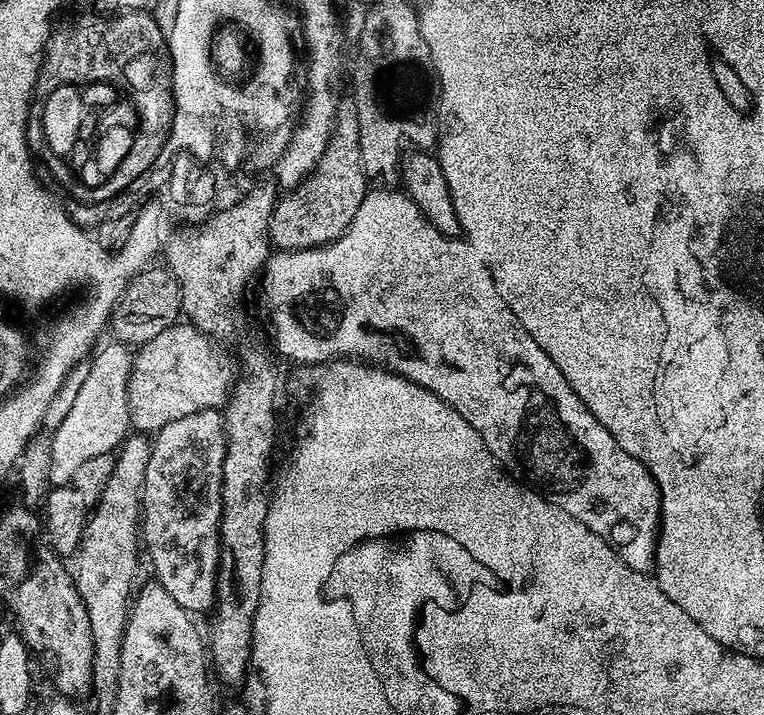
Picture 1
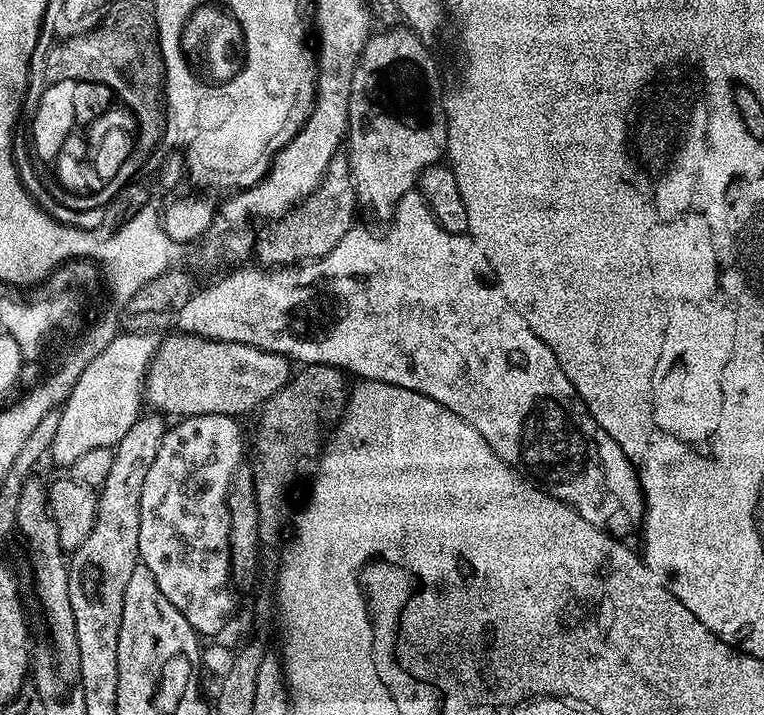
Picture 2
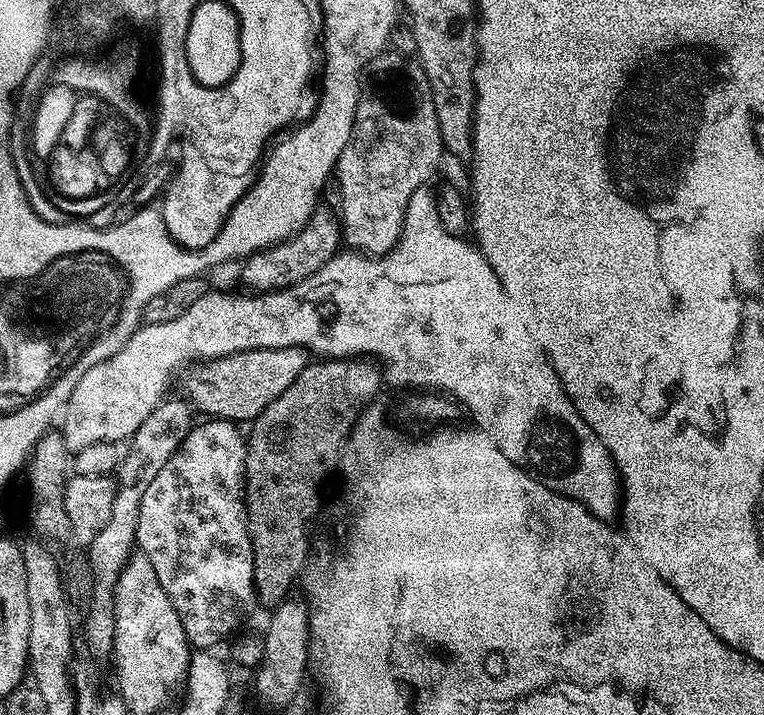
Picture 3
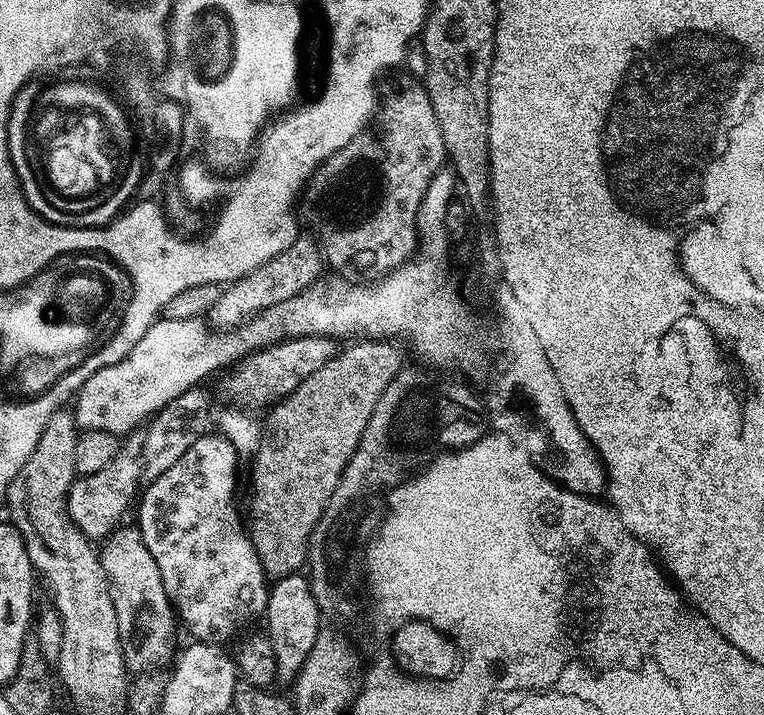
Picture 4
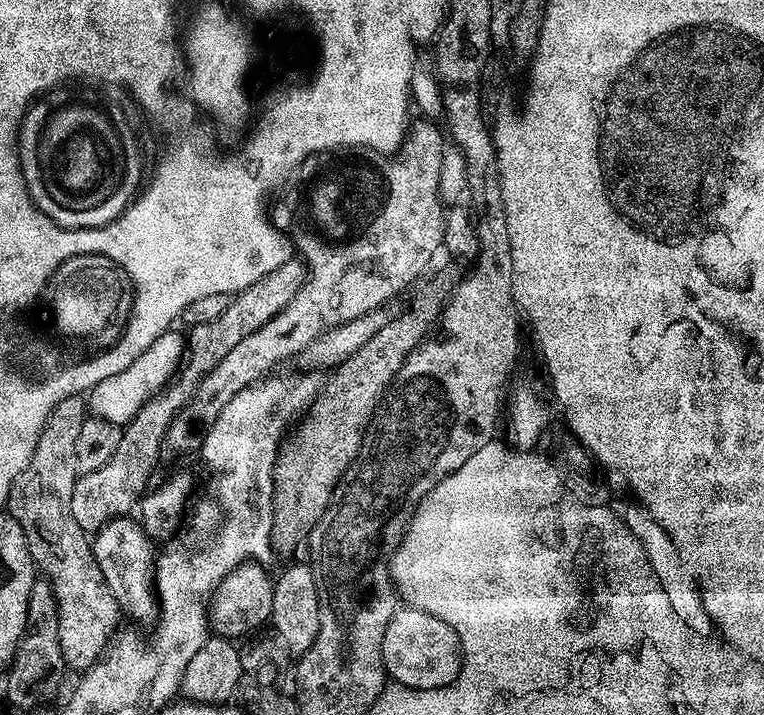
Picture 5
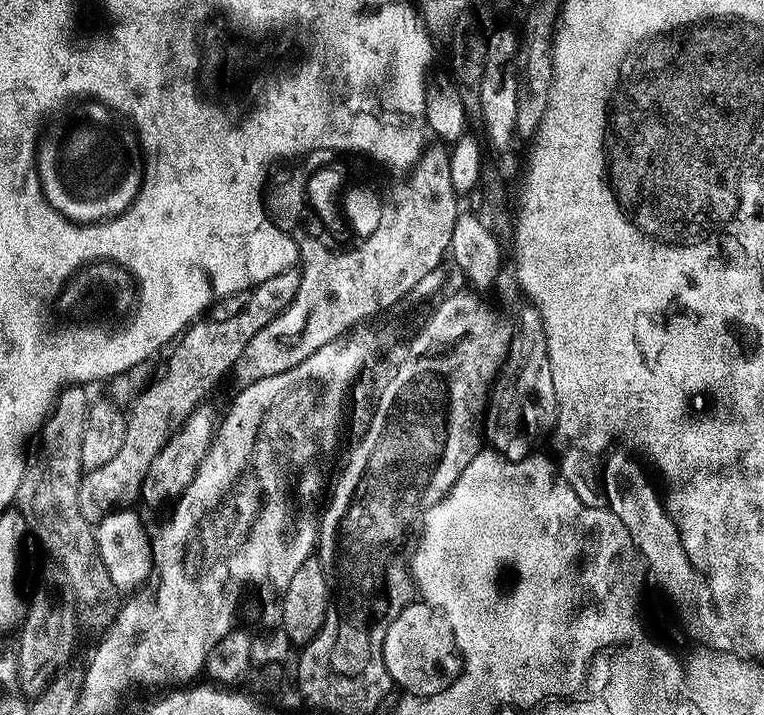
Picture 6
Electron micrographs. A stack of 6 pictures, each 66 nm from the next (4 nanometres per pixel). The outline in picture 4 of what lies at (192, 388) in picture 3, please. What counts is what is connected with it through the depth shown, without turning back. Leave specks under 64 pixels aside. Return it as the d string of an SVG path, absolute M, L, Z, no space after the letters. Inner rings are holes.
M299 336L298 339L284 340L281 344L272 344L245 356L227 373L229 376L221 382L220 388L232 403L229 405L243 406L248 410L257 410L263 404L272 406L328 363L337 350L335 341L328 336Z

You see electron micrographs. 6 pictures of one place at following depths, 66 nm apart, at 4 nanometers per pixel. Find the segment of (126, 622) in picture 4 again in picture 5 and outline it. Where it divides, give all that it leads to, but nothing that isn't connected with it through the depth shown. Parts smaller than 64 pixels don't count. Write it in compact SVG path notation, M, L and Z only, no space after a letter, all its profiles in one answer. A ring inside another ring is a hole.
M121 518L103 524L94 533L92 553L102 570L102 578L110 586L121 609L132 616L155 617L158 612L158 597L154 591L154 548L153 541L135 519Z

